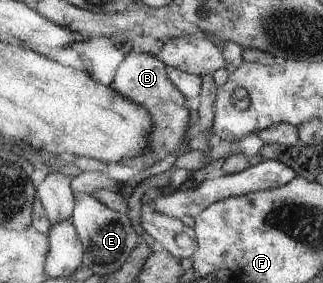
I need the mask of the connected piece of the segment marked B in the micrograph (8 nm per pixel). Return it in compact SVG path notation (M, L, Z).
M131 50L118 66L116 78L113 79L110 86L116 92L128 97L128 100L147 108L155 122L155 131L152 131L149 136L149 151L131 159L122 159L119 162L120 166L131 166L136 170L146 170L146 168L158 164L160 160L168 158L170 154L178 157L190 150L186 136L188 136L188 128L190 128L192 110L188 108L187 96L184 96L184 93L176 88L176 85L170 80L168 76L169 68L158 57L138 53L134 50Z

